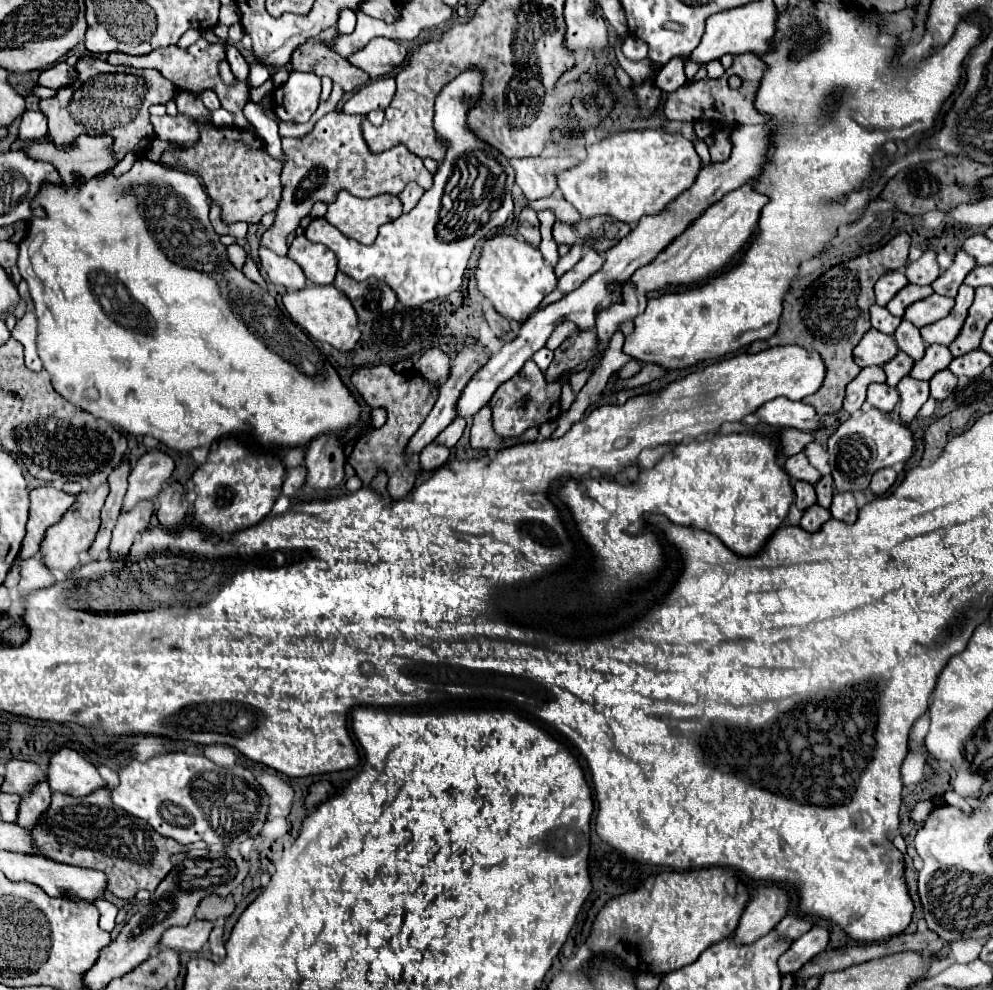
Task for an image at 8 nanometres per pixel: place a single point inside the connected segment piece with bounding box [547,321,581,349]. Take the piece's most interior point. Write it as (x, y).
(566, 329)

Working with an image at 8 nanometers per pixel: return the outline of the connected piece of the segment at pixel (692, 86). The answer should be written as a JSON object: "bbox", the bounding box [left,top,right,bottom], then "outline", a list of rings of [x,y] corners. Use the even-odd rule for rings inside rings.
{"bbox":[663,53,771,129],"outline":[[[745,53],[745,55],[737,55],[733,65],[729,69],[725,69],[725,73],[717,79],[713,77],[703,77],[699,81],[691,81],[687,79],[677,91],[667,93],[667,99],[663,101],[663,113],[667,119],[679,119],[679,121],[707,121],[709,125],[715,125],[715,129],[733,129],[733,127],[741,127],[741,125],[755,125],[755,123],[767,123],[771,117],[757,111],[755,107],[755,97],[757,97],[757,89],[759,89],[759,79],[765,73],[765,63],[763,59],[755,57],[753,53]],[[729,75],[737,75],[741,77],[741,87],[731,89],[727,85]]]}

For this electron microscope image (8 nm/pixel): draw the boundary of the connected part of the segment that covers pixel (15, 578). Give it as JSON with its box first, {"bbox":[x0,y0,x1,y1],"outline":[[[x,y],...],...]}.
{"bbox":[3,487,77,589],"outline":[[[55,487],[31,489],[27,533],[25,533],[25,539],[21,543],[21,551],[19,551],[17,559],[15,559],[11,571],[7,573],[7,579],[3,583],[5,587],[9,587],[9,589],[17,587],[17,583],[21,579],[21,563],[25,559],[31,559],[37,555],[39,543],[41,543],[45,531],[65,515],[65,511],[73,505],[75,499],[77,499],[77,495],[69,495],[69,493],[55,489]]]}

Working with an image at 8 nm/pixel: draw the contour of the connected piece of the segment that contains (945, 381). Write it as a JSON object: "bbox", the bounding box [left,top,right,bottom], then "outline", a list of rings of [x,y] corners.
{"bbox":[929,369,957,401],"outline":[[[945,369],[945,371],[939,371],[937,375],[933,375],[933,379],[929,383],[931,383],[931,397],[941,401],[955,389],[957,377],[949,369]]]}

